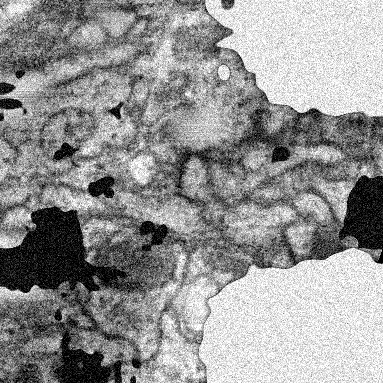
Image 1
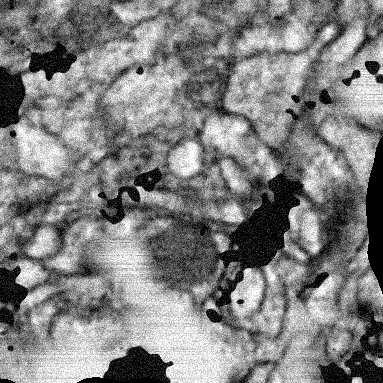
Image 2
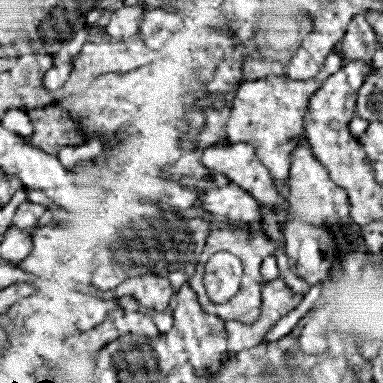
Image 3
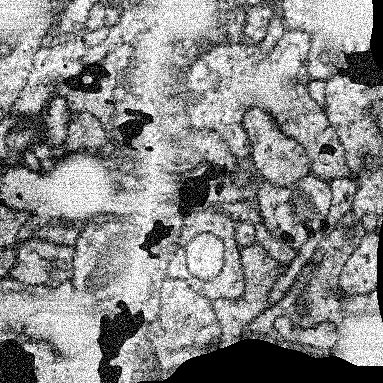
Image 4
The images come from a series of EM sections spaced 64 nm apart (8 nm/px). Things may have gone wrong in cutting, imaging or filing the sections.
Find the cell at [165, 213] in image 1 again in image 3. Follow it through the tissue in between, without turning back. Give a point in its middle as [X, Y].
[238, 206]

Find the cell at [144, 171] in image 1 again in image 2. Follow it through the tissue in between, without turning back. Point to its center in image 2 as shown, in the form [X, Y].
[185, 160]

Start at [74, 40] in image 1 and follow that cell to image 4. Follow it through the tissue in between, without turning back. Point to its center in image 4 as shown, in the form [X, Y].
[74, 18]

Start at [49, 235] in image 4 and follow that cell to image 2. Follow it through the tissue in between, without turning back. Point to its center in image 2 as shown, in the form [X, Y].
[122, 227]

